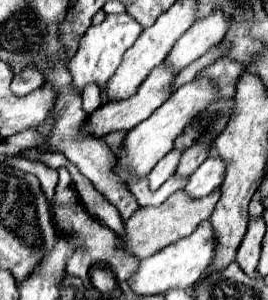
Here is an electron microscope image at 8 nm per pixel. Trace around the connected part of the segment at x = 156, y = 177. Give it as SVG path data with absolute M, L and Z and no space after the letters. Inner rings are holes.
M171 149L153 169L151 169L151 173L147 175L147 179L149 179L149 187L155 191L155 189L159 189L173 173L175 173L175 169L177 169L177 165L179 165L179 159L181 159L181 155L183 155L183 151L179 151L179 149Z

